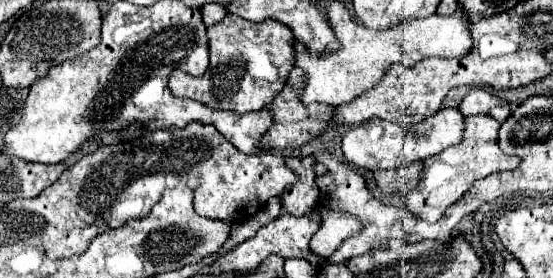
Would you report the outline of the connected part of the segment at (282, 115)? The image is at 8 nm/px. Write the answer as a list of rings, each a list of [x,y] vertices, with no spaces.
[[[293,67],[289,71],[289,77],[287,77],[287,83],[285,83],[283,91],[277,93],[277,97],[269,103],[269,111],[273,115],[273,125],[269,127],[269,131],[259,141],[259,147],[267,149],[267,151],[277,151],[277,149],[287,149],[287,147],[301,147],[303,143],[307,143],[313,137],[317,137],[319,133],[323,133],[325,125],[329,123],[333,107],[321,105],[321,103],[307,107],[299,101],[301,81],[303,81],[301,77],[303,77],[303,71],[299,67]]]

